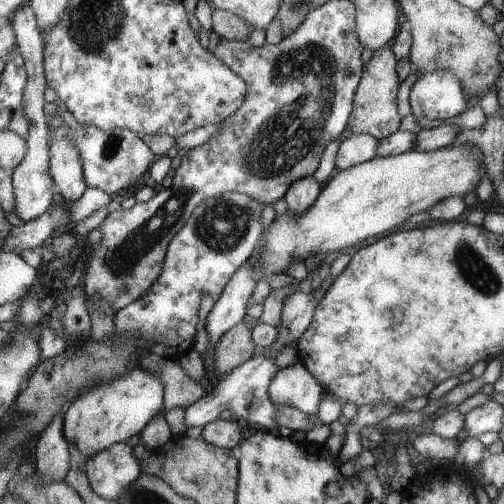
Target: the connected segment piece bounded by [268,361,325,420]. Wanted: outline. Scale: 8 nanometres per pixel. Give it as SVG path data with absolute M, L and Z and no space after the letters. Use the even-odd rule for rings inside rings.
M301 362L281 369L269 388L274 403L294 406L317 420L324 386Z

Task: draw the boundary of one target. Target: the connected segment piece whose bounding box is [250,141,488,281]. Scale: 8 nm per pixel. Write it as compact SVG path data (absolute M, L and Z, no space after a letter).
M458 141L452 148L430 153L411 150L397 156L375 156L371 161L339 171L324 183L315 204L300 213L287 208L264 230L264 241L250 258L257 278L265 276L268 281L275 274L287 275L296 263L303 263L311 256L320 257L332 251L343 253L397 228L413 214L427 212L440 201L475 192L483 178L483 167L488 170L484 152L479 148L472 151L468 144Z

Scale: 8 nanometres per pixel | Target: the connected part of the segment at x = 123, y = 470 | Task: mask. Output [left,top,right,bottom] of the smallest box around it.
[84,443,144,502]

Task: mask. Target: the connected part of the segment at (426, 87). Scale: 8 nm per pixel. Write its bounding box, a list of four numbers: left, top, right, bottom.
[410,71,469,120]

